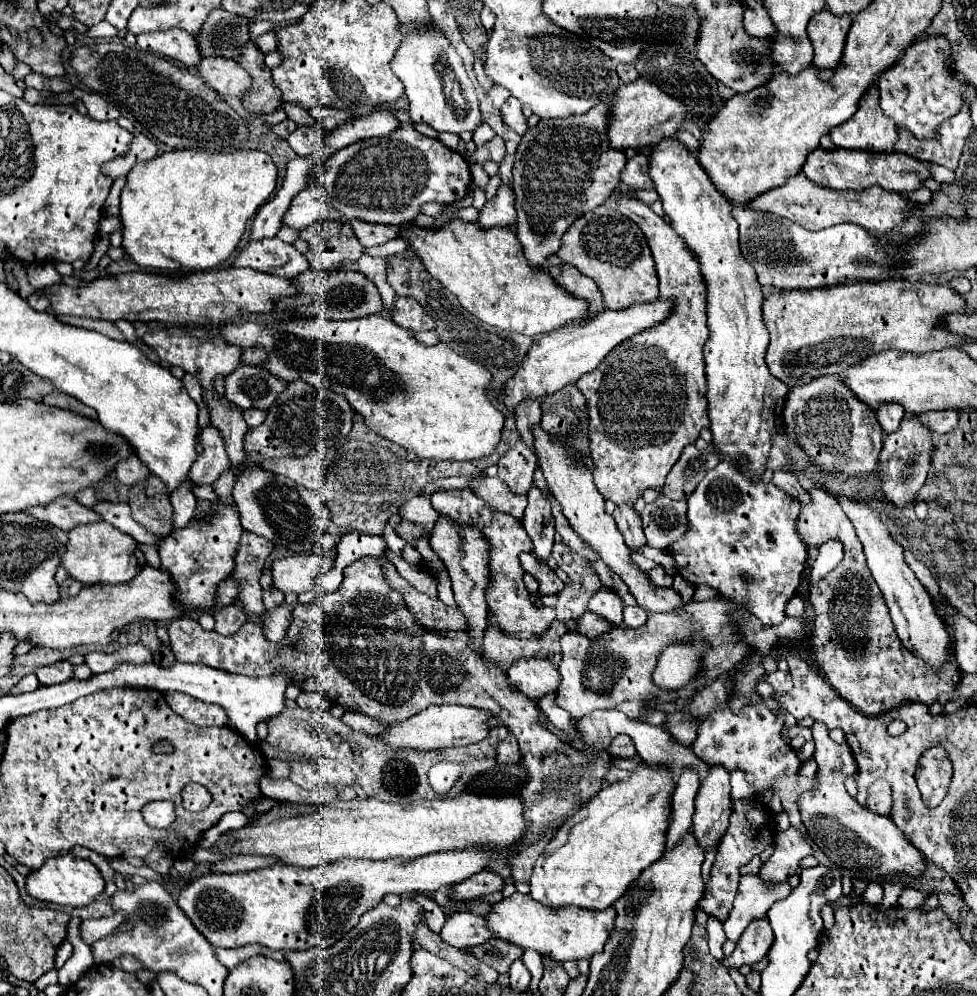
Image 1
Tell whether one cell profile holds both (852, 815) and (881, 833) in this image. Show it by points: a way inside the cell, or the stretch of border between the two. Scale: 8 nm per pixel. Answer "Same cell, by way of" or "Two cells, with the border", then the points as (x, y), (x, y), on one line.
Same cell, by way of (866, 821)

